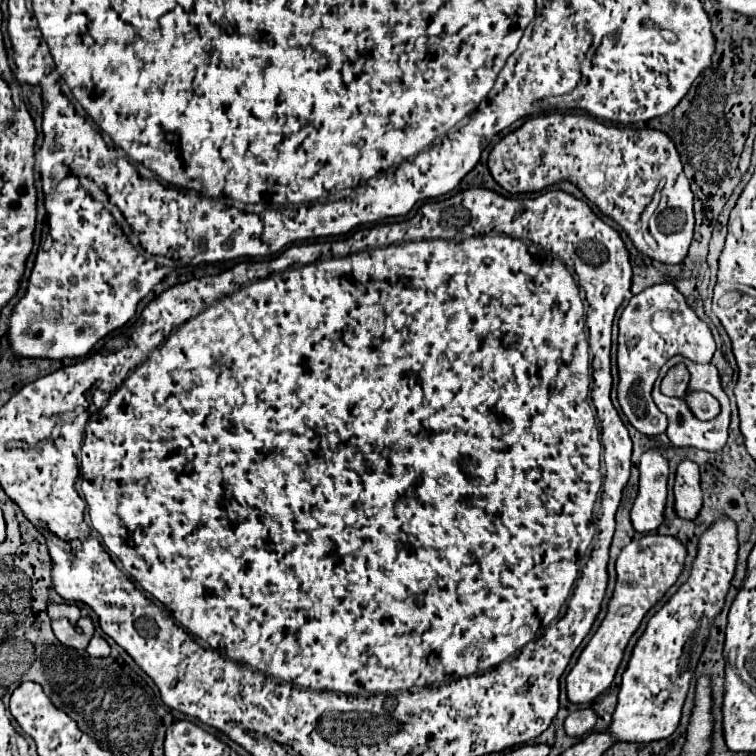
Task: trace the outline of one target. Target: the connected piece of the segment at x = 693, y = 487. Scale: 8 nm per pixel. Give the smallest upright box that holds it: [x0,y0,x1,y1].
[673,459,703,521]

